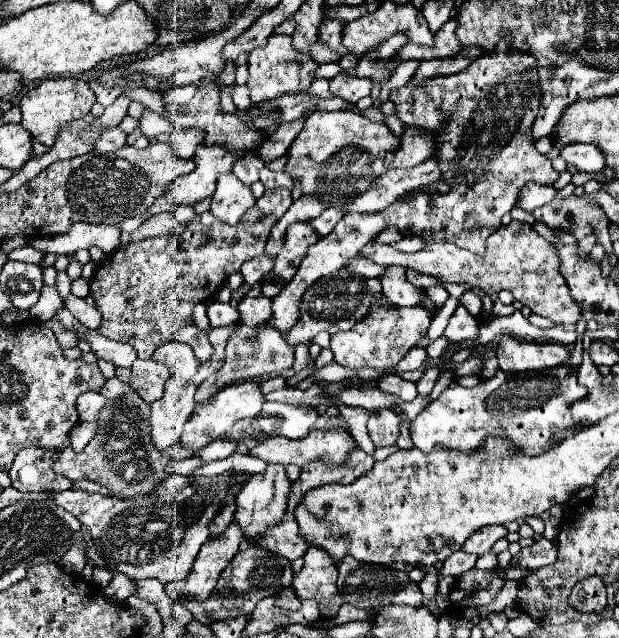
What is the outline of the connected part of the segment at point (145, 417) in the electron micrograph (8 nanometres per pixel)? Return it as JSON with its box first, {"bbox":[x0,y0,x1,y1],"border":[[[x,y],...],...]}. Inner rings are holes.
{"bbox":[53,391,169,499],"border":[[[129,391],[127,395],[109,401],[99,413],[97,423],[97,437],[91,439],[97,441],[97,445],[87,445],[81,453],[65,447],[53,461],[53,471],[73,481],[97,479],[97,483],[109,487],[113,495],[123,499],[151,493],[155,485],[167,477],[165,467],[169,465],[169,459],[163,457],[149,439],[149,405],[135,391]]]}

